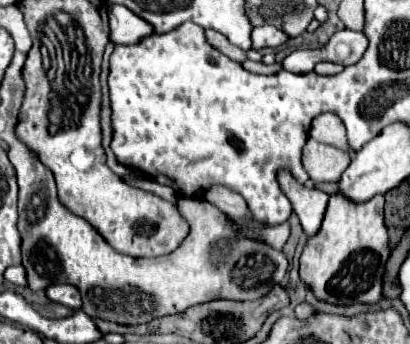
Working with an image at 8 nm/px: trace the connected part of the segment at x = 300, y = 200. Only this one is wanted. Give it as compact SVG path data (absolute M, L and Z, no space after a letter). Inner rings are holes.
M280 171L278 173L278 181L280 181L282 191L290 199L292 209L298 213L300 223L304 227L304 233L308 237L314 235L314 233L318 233L318 227L322 225L326 203L330 199L330 195L328 193L322 193L322 191L306 189L304 185L296 183L292 179L292 175L288 175L286 171Z

